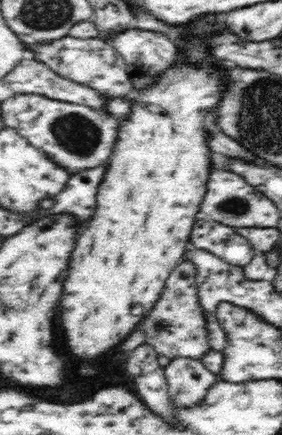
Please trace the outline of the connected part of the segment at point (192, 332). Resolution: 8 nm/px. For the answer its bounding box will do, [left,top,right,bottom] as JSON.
[139,261,212,360]

